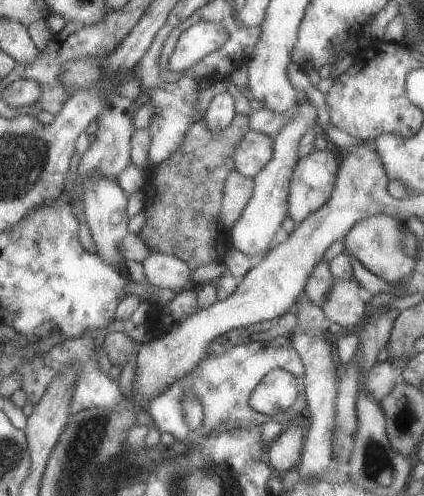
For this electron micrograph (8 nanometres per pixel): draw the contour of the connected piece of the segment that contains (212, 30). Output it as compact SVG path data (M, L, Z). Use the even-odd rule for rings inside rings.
M198 22L184 30L177 39L172 53L167 59L170 72L186 72L190 70L202 56L220 48L225 42L227 33L219 23Z

